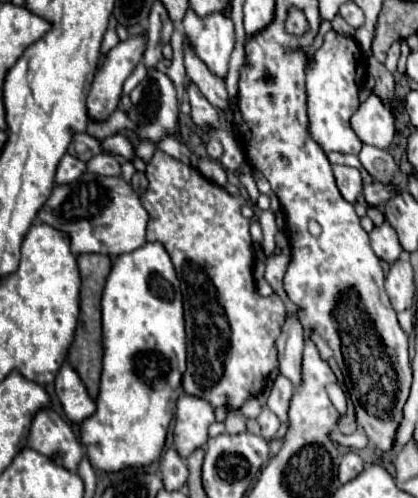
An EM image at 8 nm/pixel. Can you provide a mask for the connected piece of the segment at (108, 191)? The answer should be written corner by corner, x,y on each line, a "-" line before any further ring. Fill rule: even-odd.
82,173
82,177
68,185
56,185
46,205
38,211
38,219
70,237
70,247
74,255
82,253
102,253
102,255
120,255
138,249
146,243
146,223
148,213
140,205
138,193
122,177
100,177
94,173

